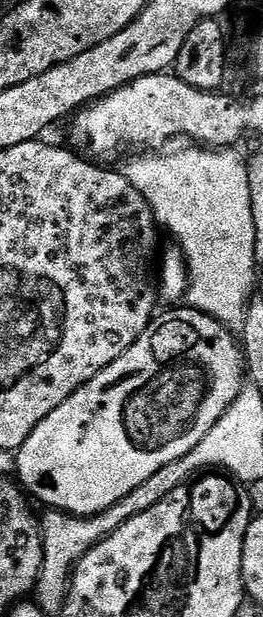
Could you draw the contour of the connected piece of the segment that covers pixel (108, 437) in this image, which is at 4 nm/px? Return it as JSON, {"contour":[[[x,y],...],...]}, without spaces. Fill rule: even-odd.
{"contour":[[[189,308],[167,310],[170,310],[167,314],[159,313],[152,319],[145,332],[136,340],[136,344],[132,344],[132,348],[128,348],[128,352],[124,352],[124,356],[120,356],[112,364],[108,364],[108,368],[104,368],[104,372],[100,372],[92,381],[80,387],[71,398],[64,400],[64,404],[60,404],[60,408],[56,408],[48,417],[40,420],[40,424],[32,432],[32,436],[28,436],[28,440],[24,440],[24,444],[16,452],[16,458],[18,458],[16,478],[31,499],[39,498],[44,504],[43,507],[51,510],[63,510],[66,514],[74,514],[78,518],[91,518],[93,514],[100,514],[108,508],[112,508],[112,504],[124,500],[124,496],[128,496],[136,488],[140,488],[140,484],[144,484],[144,480],[148,480],[148,476],[160,472],[160,468],[164,468],[164,464],[172,464],[172,460],[180,460],[180,456],[192,452],[192,448],[196,448],[196,444],[200,444],[200,440],[204,440],[204,436],[208,436],[208,432],[212,432],[212,428],[220,420],[220,416],[224,416],[224,412],[228,412],[228,408],[236,400],[238,393],[242,391],[244,379],[247,377],[242,348],[235,331],[199,310]]]}

